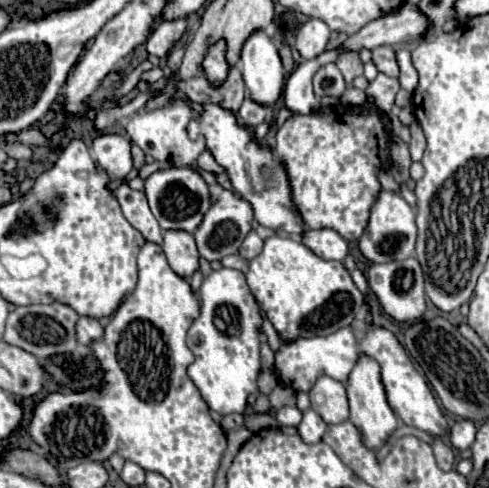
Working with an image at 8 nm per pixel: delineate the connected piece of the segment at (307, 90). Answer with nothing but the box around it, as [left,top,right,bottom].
[284,49,338,115]

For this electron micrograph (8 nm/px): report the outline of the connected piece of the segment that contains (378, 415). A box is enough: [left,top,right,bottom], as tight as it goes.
[346,353,398,449]

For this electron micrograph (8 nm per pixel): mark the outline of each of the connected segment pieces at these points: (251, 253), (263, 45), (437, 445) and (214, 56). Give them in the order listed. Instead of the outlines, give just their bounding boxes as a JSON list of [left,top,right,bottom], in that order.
[[238,229,262,261],[242,29,284,103],[434,439,454,471],[200,39,232,87]]

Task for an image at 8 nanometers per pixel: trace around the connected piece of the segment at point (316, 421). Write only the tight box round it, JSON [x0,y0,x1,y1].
[298,409,328,443]

